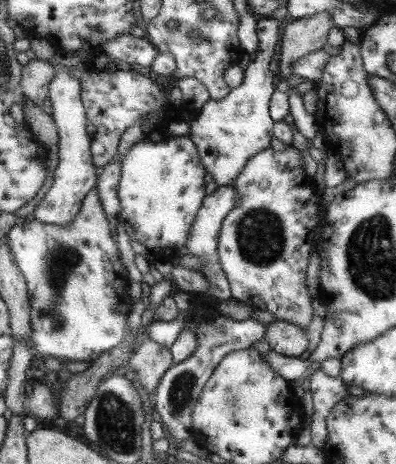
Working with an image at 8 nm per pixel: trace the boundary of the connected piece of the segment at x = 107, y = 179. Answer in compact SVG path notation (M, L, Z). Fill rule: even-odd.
M113 158L112 162L103 167L103 173L99 176L99 182L96 184L100 200L103 202L104 211L108 213L109 222L113 225L113 228L120 222L118 218L121 212L121 205L118 197L118 188L123 174L121 165L117 158Z

